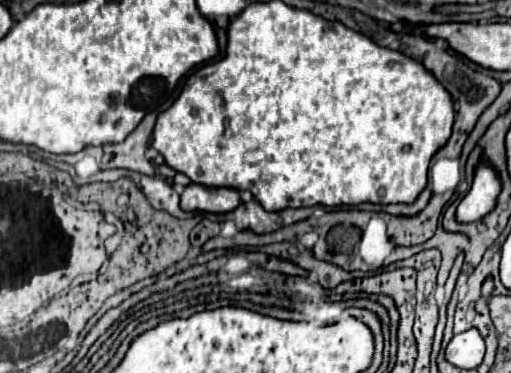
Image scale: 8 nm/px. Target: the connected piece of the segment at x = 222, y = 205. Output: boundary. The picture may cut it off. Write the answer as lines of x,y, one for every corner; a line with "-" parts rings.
198,183
184,187
180,207
184,211
206,211
206,213
228,213
240,205
240,193
236,189
216,189

